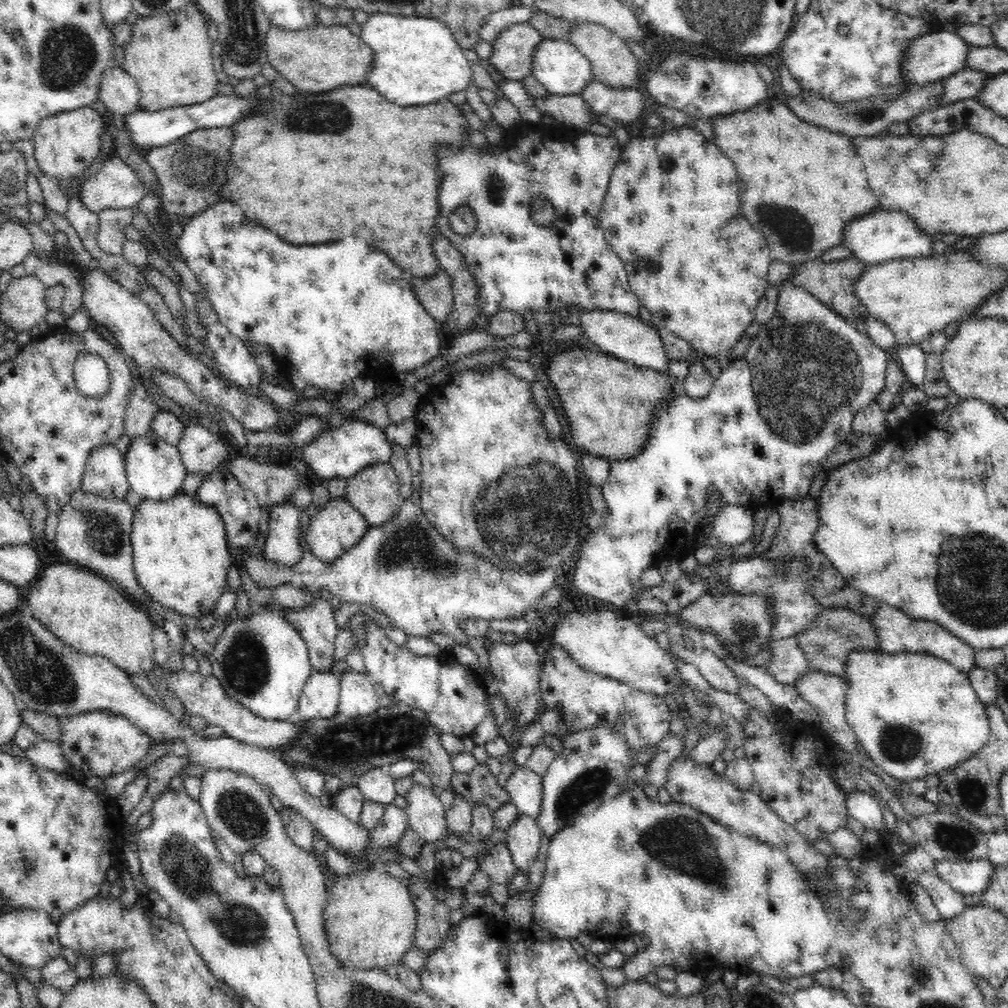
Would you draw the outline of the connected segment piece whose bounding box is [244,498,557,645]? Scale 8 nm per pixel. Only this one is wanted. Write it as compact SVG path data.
M411 498L401 504L398 514L390 522L370 527L356 545L330 564L304 549L300 562L292 566L251 555L245 556L244 566L258 587L290 583L300 590L309 588L312 591L308 592L312 593L318 593L319 588L327 588L342 602L372 604L376 610L386 612L408 637L427 637L430 632L444 632L463 645L471 644L460 627L464 620L491 622L494 619L520 618L524 610L532 610L538 598L554 586L554 578L557 577L554 568L533 572L503 568L482 553L455 546L431 522L423 507L411 502Z

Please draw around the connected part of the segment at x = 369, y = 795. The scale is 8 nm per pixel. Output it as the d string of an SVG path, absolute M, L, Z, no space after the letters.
M380 767L361 774L356 785L365 799L382 803L384 806L392 803L397 795L392 776Z

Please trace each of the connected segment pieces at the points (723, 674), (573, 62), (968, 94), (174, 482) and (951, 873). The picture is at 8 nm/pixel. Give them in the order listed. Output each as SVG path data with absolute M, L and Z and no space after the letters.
M681 623L667 629L669 648L678 658L694 664L700 674L716 689L739 695L743 678L737 676L724 661L704 645L702 631L683 627Z
M544 39L535 52L535 79L550 95L579 95L592 82L591 62L570 40Z
M962 70L941 80L942 94L939 106L949 105L959 100L975 98L991 74L977 70Z
M148 432L144 436L133 437L130 446L125 452L126 477L130 489L143 500L152 500L154 503L167 503L182 493L182 486L188 475L187 466L180 456L179 448L165 441L162 437Z
M989 858L963 861L937 861L936 875L946 881L954 891L980 894L988 885L996 865Z

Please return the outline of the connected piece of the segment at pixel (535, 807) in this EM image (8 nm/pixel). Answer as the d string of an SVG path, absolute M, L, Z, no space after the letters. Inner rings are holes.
M518 765L507 780L505 791L509 802L514 804L520 815L536 818L542 808L542 777L526 765Z

